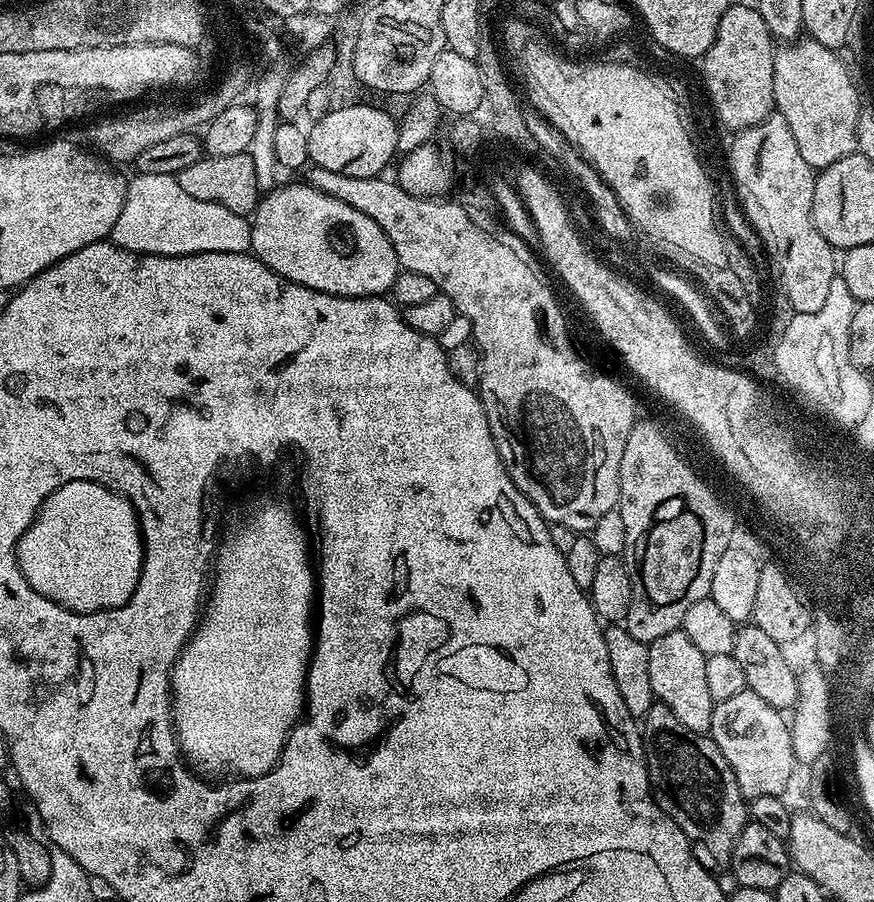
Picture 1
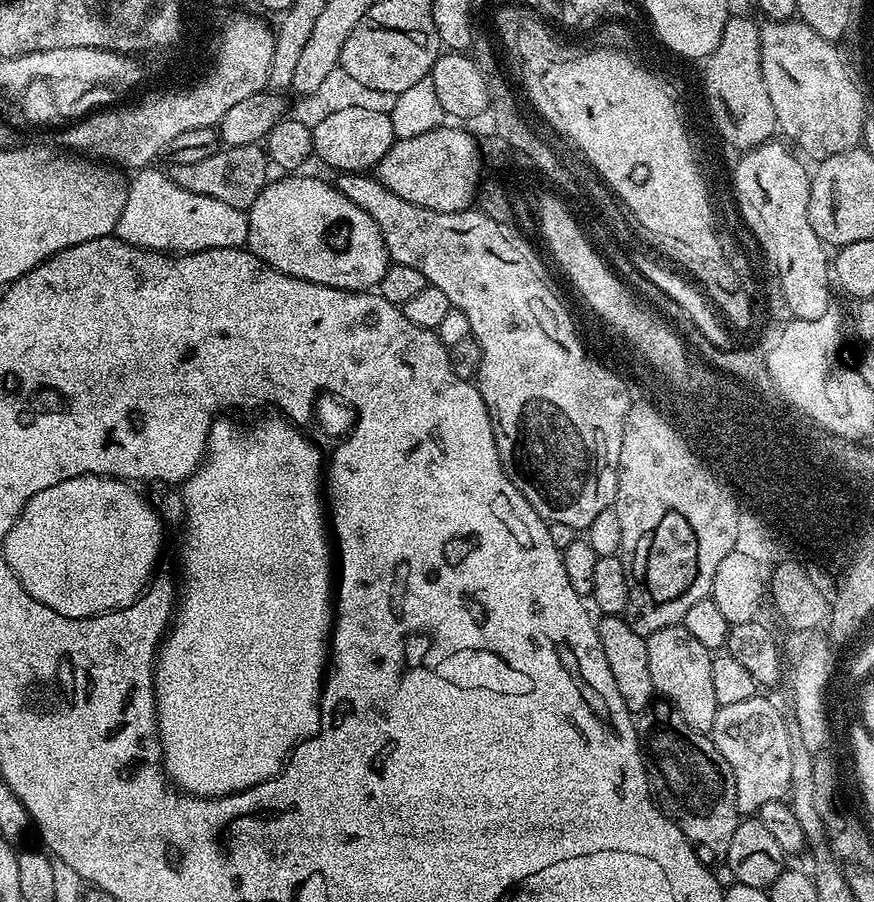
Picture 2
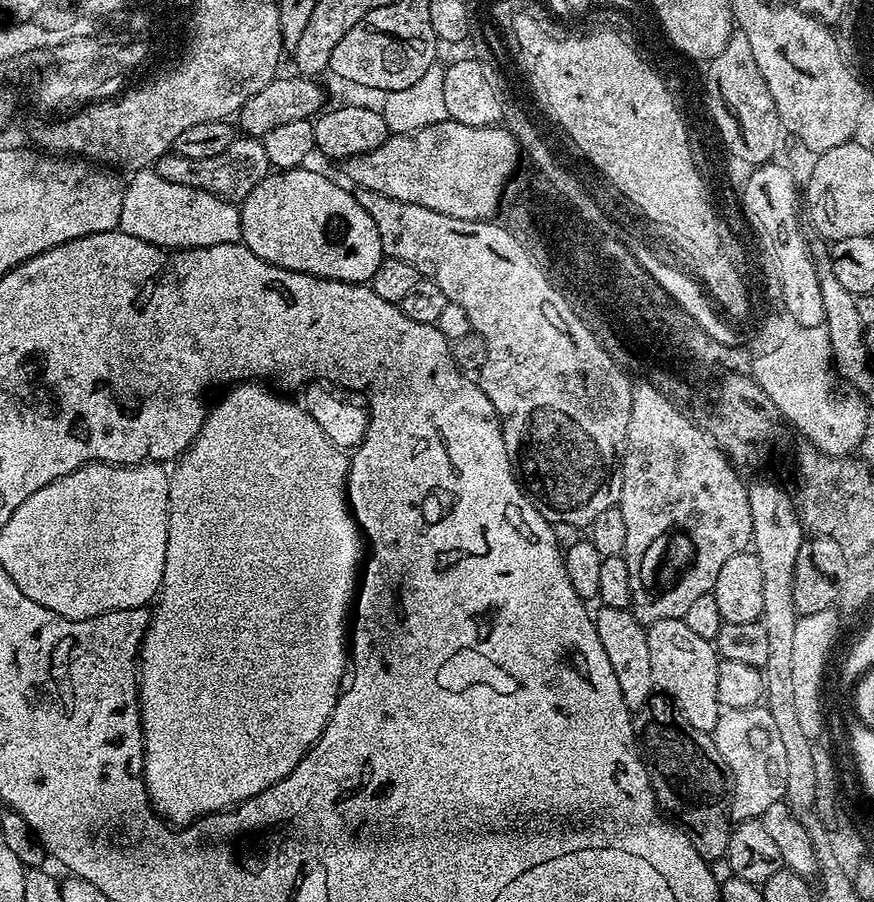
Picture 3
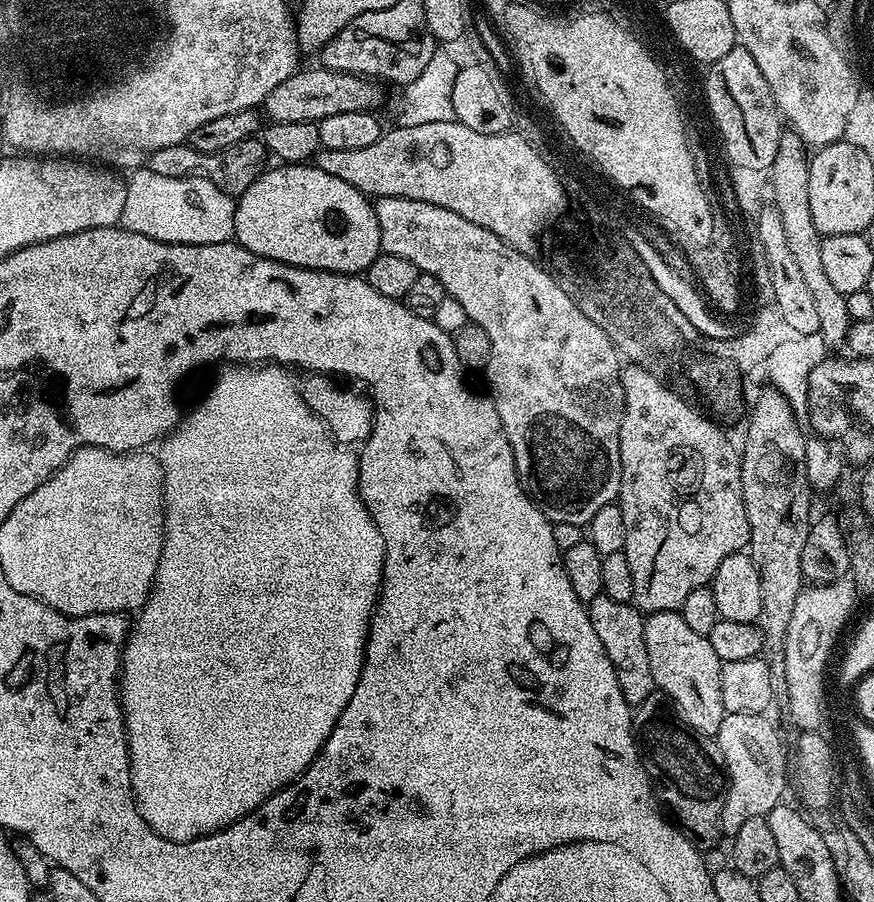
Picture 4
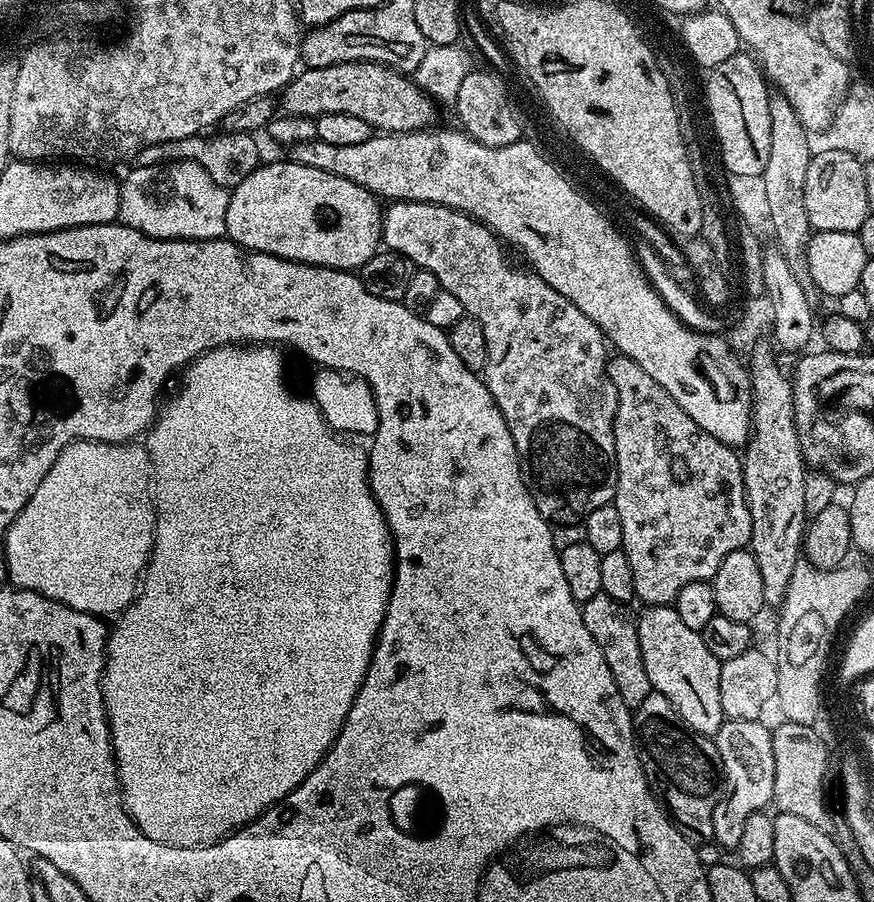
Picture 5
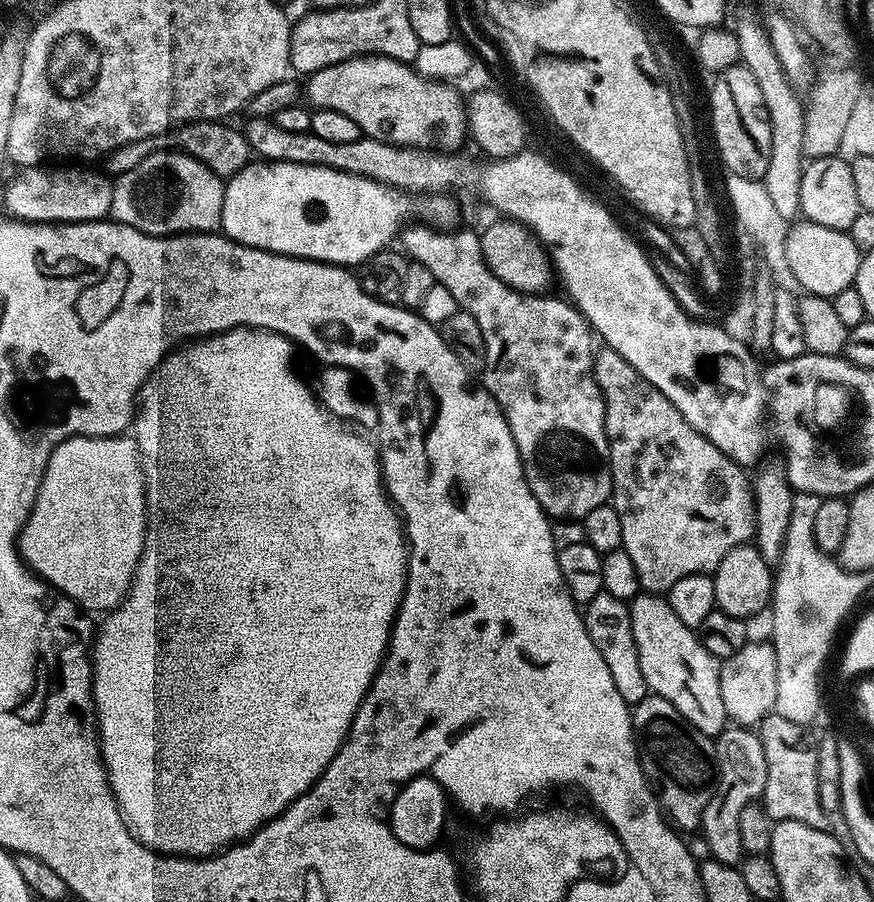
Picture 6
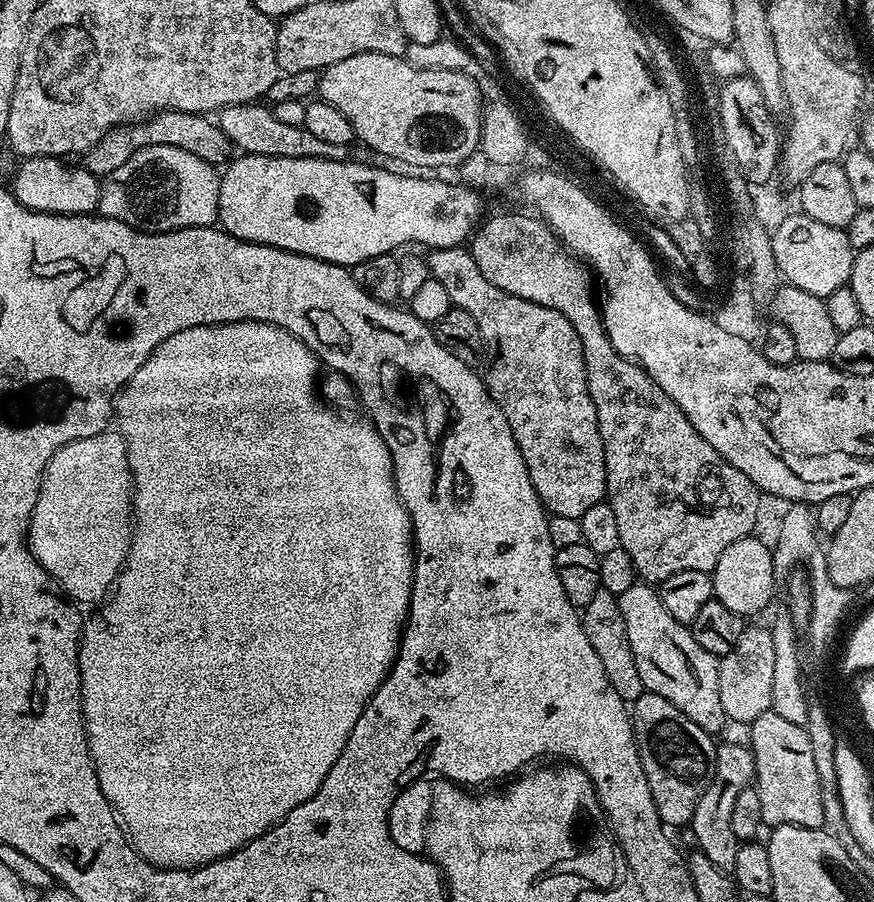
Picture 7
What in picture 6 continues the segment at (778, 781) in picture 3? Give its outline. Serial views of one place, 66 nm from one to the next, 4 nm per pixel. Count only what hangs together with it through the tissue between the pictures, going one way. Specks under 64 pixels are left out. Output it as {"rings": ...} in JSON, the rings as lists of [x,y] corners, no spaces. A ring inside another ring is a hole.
{"rings":[[[728,726],[715,737],[716,758],[718,761],[718,779],[716,787],[702,814],[699,831],[704,832],[704,840],[708,843],[711,859],[733,866],[741,863],[745,855],[742,846],[742,834],[738,830],[738,822],[742,819],[742,810],[764,795],[766,786],[766,754],[762,754],[762,742],[759,735],[748,726]]]}

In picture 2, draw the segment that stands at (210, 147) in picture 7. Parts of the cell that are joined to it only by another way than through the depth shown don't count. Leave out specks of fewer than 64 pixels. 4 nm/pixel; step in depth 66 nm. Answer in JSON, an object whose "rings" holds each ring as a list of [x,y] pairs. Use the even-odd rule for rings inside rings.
{"rings":[[[260,144],[246,146],[221,147],[219,152],[210,154],[210,158],[202,158],[202,162],[173,164],[170,175],[182,190],[190,190],[190,194],[202,194],[206,198],[218,198],[218,202],[226,202],[226,206],[234,206],[241,210],[251,208],[254,198],[262,194],[262,190],[270,182],[268,176],[270,161],[268,153]]]}

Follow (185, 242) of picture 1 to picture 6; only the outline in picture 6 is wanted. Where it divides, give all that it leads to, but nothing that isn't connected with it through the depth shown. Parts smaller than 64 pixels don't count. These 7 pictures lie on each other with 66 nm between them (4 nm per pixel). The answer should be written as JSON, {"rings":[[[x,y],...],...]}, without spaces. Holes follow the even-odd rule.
{"rings":[[[155,152],[134,170],[115,177],[112,186],[111,219],[134,226],[151,236],[174,236],[181,232],[214,232],[222,222],[225,181],[185,152]]]}

